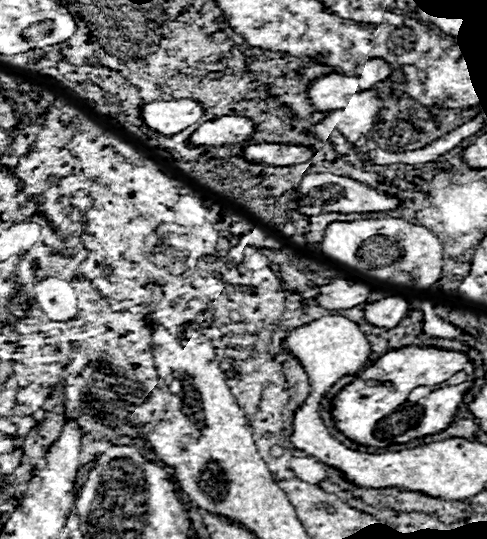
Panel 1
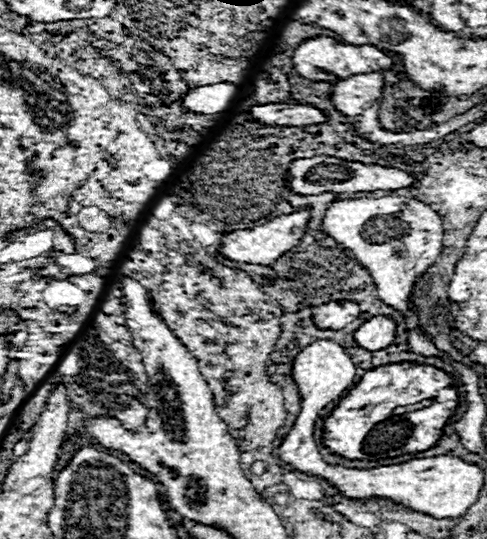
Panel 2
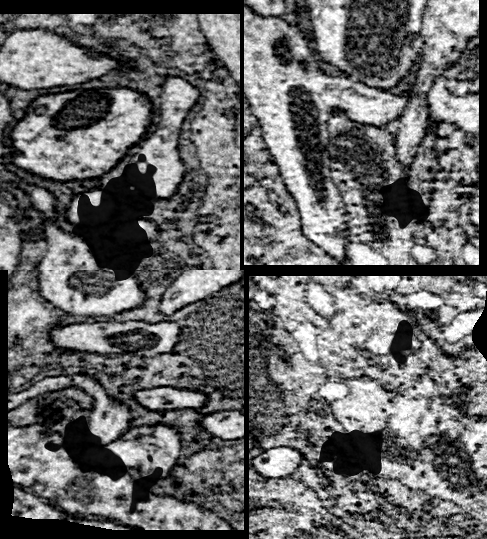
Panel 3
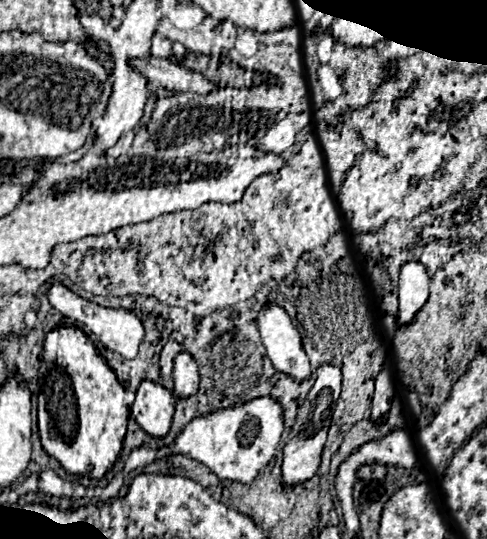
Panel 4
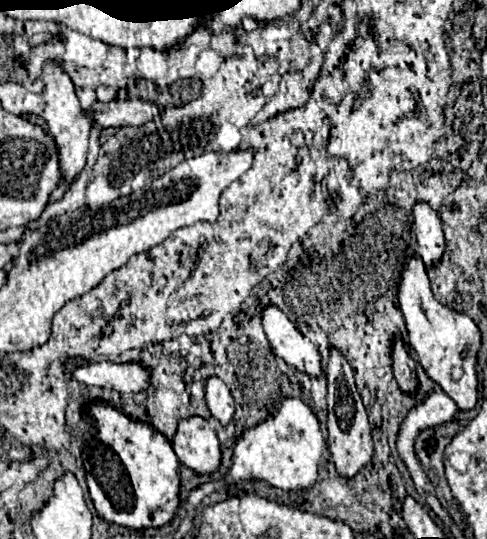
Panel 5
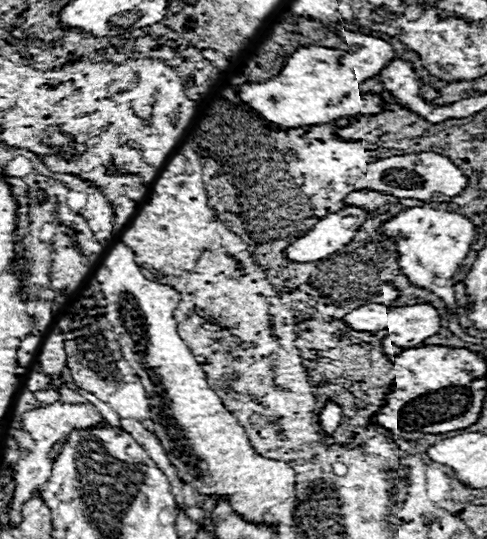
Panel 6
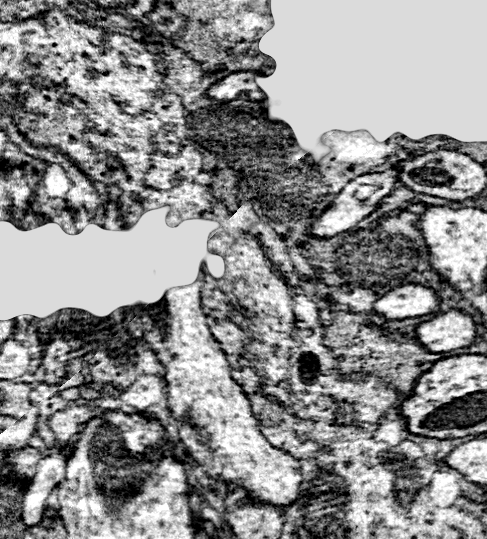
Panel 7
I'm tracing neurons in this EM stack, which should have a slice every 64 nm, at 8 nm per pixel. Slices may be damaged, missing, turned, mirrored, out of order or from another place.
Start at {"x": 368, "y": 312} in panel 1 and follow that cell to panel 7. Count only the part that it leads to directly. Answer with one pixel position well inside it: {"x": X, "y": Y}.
{"x": 448, "y": 332}

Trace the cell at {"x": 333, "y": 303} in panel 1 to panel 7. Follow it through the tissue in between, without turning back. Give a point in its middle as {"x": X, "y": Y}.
{"x": 401, "y": 303}

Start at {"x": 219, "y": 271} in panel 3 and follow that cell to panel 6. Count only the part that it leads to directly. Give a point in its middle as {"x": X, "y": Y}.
{"x": 337, "y": 230}

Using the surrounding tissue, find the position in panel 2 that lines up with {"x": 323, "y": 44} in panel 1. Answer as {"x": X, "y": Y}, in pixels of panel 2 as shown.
{"x": 314, "y": 9}

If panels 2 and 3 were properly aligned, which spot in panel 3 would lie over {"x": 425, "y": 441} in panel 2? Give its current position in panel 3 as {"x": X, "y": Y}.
{"x": 54, "y": 101}

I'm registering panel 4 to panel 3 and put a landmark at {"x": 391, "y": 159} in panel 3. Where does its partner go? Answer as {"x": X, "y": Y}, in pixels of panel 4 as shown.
{"x": 178, "y": 95}

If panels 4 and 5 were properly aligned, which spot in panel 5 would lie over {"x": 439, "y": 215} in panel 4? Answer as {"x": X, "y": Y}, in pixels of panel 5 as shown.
{"x": 424, "y": 146}

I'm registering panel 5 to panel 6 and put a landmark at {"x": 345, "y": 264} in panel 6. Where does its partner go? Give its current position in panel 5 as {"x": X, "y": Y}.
{"x": 274, "y": 376}

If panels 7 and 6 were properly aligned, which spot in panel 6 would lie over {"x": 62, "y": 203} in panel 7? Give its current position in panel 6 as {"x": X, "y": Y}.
{"x": 83, "y": 214}

